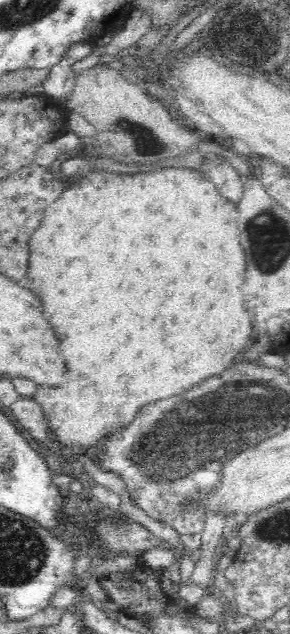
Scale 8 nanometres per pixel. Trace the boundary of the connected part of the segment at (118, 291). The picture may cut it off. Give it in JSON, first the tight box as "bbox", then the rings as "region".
{"bbox":[27,169,254,461],"region":[[[93,169],[87,176],[71,181],[73,188],[69,188],[55,204],[48,207],[41,227],[29,242],[31,264],[27,274],[27,286],[31,286],[31,290],[43,298],[43,306],[51,312],[49,322],[55,334],[59,334],[55,338],[59,340],[61,352],[65,356],[63,380],[57,384],[37,384],[33,400],[41,406],[44,419],[47,420],[48,438],[51,438],[57,446],[63,446],[71,452],[79,452],[77,457],[86,454],[96,461],[96,458],[99,458],[96,454],[103,452],[107,442],[111,442],[111,438],[121,434],[127,428],[127,424],[133,422],[143,404],[157,402],[159,398],[167,398],[173,394],[183,394],[193,384],[229,370],[236,363],[238,353],[252,343],[254,335],[252,320],[247,316],[241,290],[245,282],[245,256],[243,248],[235,238],[235,222],[239,212],[233,203],[227,202],[217,194],[211,180],[207,180],[197,172],[203,171],[161,170],[155,174],[141,174],[141,176],[117,176],[117,173],[107,170]]]}

